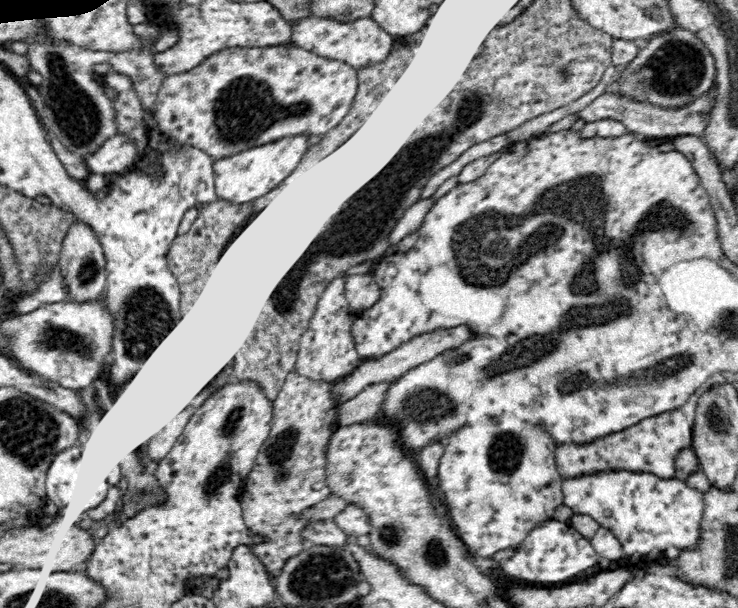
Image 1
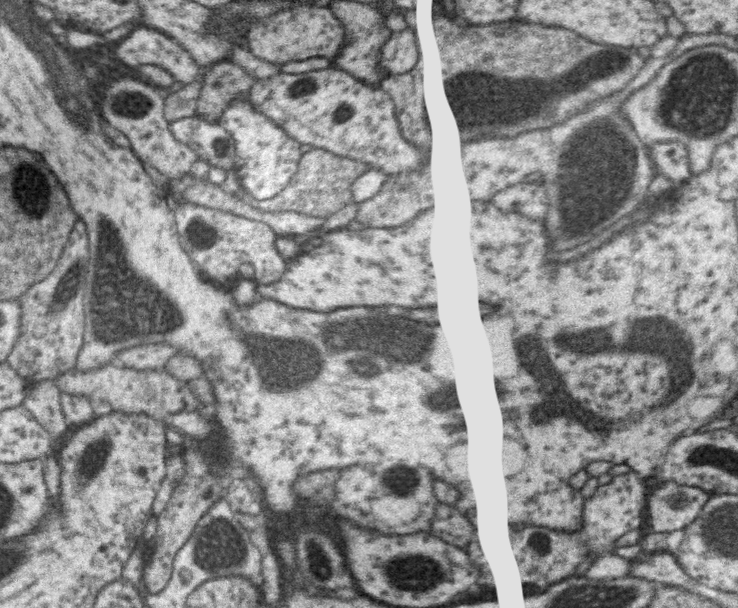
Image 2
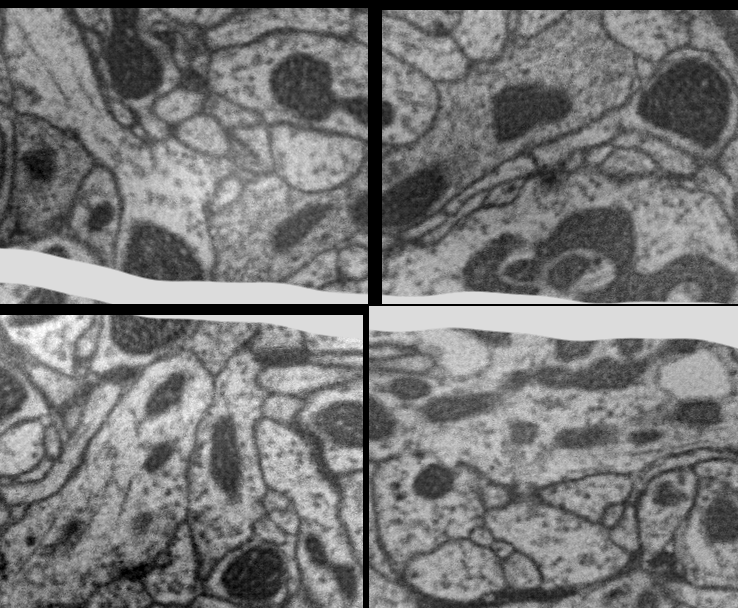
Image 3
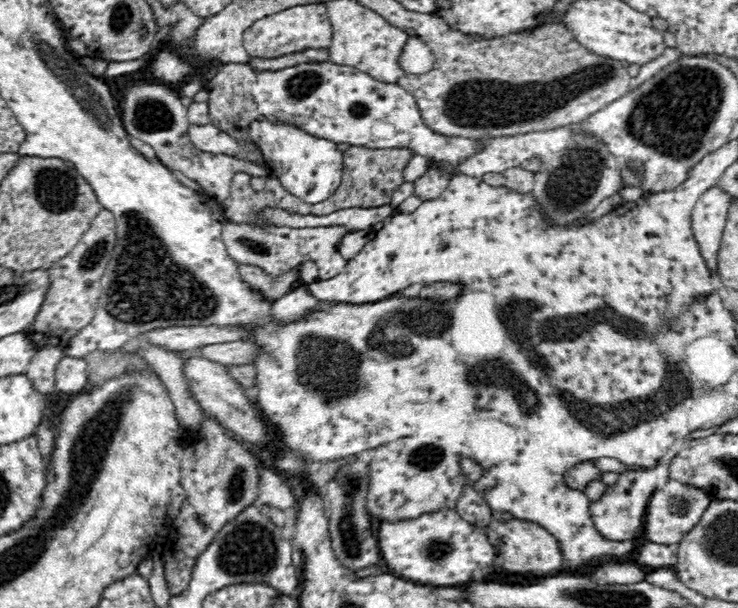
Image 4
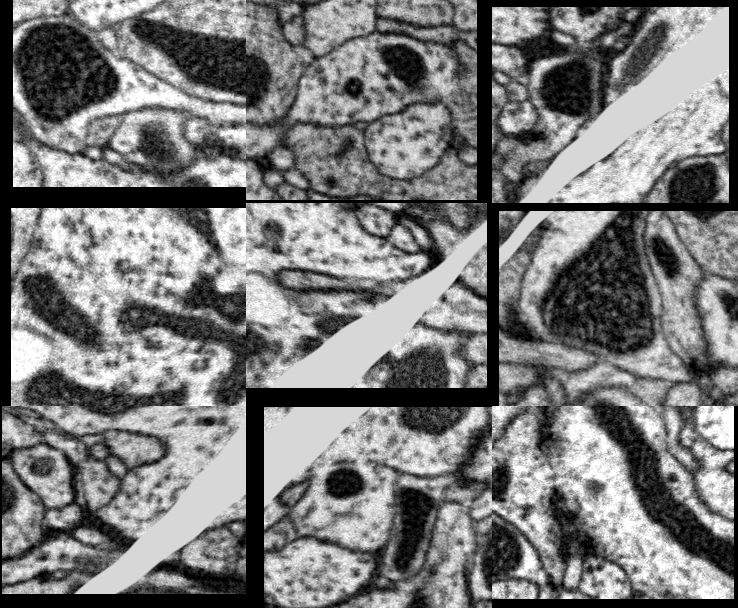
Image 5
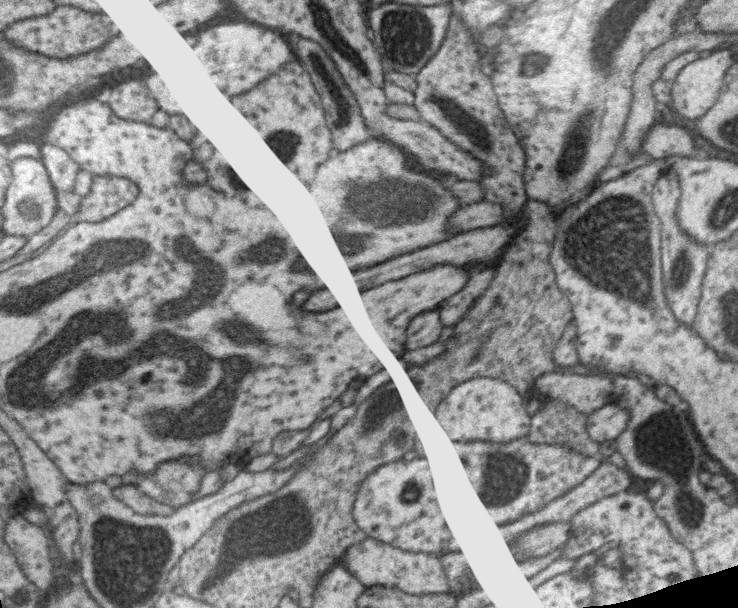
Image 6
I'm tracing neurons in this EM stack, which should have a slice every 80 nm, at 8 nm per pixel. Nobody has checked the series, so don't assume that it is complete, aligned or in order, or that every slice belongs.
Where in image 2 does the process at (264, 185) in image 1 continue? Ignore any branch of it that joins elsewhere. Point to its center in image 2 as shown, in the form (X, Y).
(267, 164)

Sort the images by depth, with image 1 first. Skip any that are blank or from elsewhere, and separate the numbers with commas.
1, 3, 6, 5, 4, 2

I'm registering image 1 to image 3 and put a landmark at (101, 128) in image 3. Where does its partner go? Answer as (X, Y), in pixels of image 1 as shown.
(65, 190)

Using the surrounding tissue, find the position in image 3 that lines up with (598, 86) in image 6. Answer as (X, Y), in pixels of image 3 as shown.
(100, 476)

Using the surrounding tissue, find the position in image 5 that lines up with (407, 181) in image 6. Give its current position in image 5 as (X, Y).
(442, 423)

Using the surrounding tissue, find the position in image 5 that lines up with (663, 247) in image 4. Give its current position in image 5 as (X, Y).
(72, 229)

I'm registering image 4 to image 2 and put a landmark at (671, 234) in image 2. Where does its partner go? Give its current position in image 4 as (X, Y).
(628, 241)

